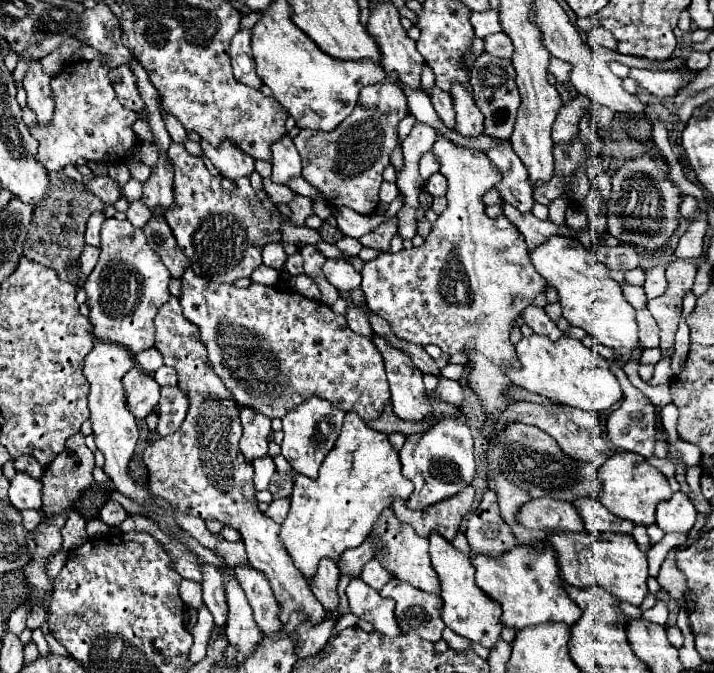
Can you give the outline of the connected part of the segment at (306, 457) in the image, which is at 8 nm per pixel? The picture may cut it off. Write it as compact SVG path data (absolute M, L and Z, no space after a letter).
M309 396L309 400L295 406L295 410L291 410L287 416L283 416L285 440L281 444L281 454L285 456L285 460L293 466L293 470L297 474L317 478L323 458L327 456L327 452L333 448L333 444L339 438L343 418L345 418L345 412L341 408L335 408L335 404L331 404L329 400L323 400L319 396Z

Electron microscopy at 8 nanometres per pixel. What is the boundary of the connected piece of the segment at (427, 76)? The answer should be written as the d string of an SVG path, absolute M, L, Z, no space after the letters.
M423 62L423 74L421 74L422 90L429 96L429 90L435 86L435 76L431 68Z

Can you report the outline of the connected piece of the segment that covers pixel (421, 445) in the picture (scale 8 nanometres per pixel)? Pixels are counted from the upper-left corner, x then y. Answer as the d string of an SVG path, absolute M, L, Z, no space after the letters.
M439 420L427 432L407 436L399 458L403 464L403 476L415 484L413 494L407 500L407 508L411 510L429 508L431 504L459 494L475 476L471 430L459 420Z

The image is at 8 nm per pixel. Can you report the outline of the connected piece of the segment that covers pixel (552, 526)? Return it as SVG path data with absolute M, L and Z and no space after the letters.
M549 496L531 498L527 504L523 504L523 508L519 508L519 516L515 516L515 520L519 520L519 524L523 524L527 530L585 530L583 518L571 504Z

